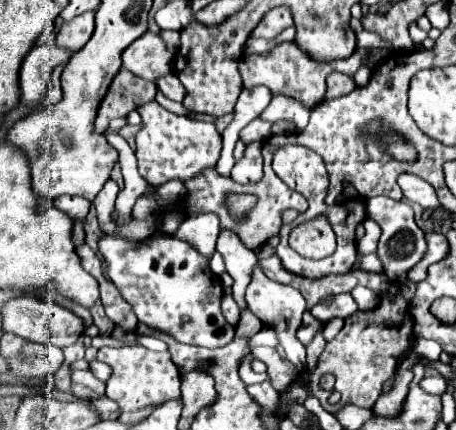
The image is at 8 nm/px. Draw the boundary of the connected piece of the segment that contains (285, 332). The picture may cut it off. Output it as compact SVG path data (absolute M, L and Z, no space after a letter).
M257 265L253 269L253 275L251 275L251 283L247 285L247 293L245 293L245 301L247 301L247 307L265 323L271 323L273 329L277 329L279 333L279 343L281 347L285 349L285 359L291 361L297 369L297 373L303 373L305 371L305 347L303 343L297 339L297 329L301 327L301 315L305 311L305 299L303 295L289 287L289 285L281 285L281 283L275 283L271 279L265 277L265 273L261 271L261 267Z

